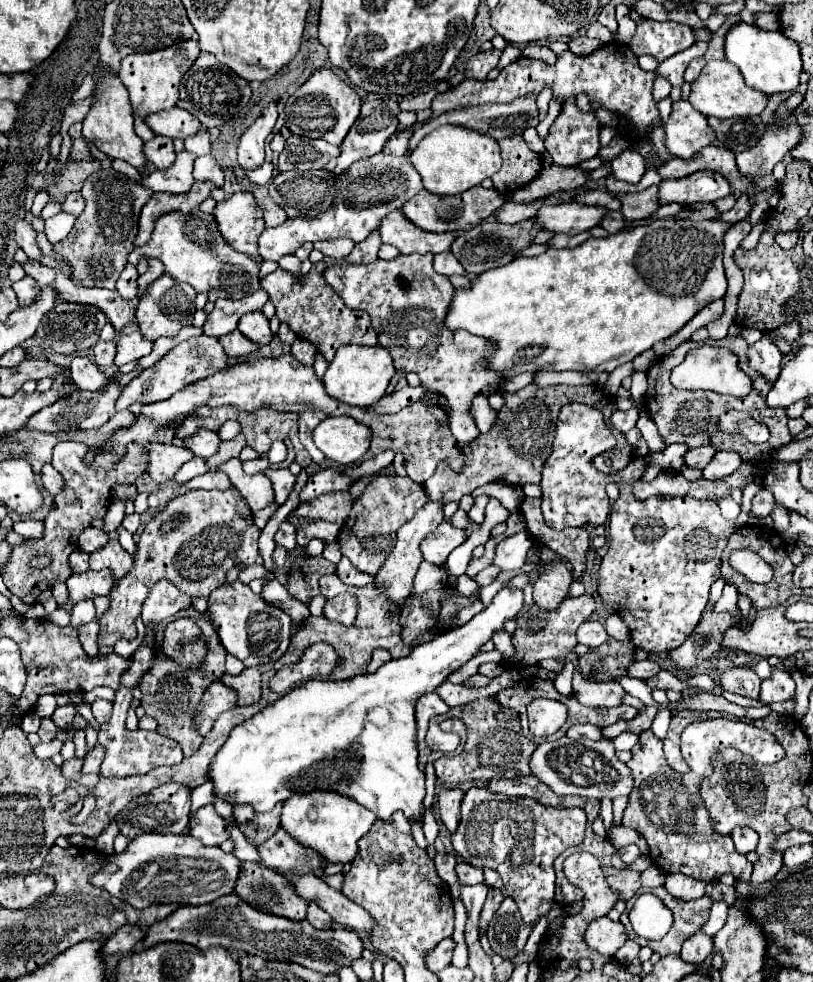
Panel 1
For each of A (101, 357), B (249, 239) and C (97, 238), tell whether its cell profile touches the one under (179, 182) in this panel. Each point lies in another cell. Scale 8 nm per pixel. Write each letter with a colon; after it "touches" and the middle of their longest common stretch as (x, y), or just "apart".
A: apart
B: apart
C: touches (146, 187)

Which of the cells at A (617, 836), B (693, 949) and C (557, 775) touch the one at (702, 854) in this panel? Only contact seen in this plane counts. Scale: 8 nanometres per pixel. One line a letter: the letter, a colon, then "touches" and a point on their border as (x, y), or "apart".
A: touches (641, 836)
B: apart
C: touches (633, 779)

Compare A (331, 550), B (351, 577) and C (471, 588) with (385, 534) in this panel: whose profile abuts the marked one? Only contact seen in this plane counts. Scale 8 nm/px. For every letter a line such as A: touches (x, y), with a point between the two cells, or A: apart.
A: touches (339, 547)
B: touches (356, 566)
C: apart

